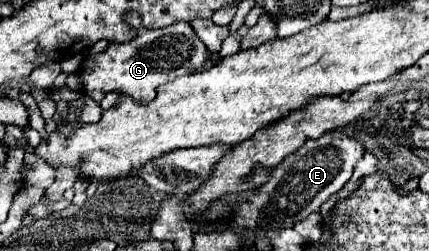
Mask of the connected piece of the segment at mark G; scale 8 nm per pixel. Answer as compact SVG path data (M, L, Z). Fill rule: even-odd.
M173 23L169 27L163 29L139 29L139 35L127 43L109 43L107 49L103 53L91 55L83 61L81 65L81 79L83 79L83 91L95 99L97 103L111 91L123 93L133 97L135 101L153 101L157 95L157 87L163 83L169 83L173 79L177 79L179 75L187 75L193 71L199 71L203 67L203 63L209 59L209 51L203 45L203 41L197 37L197 33L193 31L191 23Z

